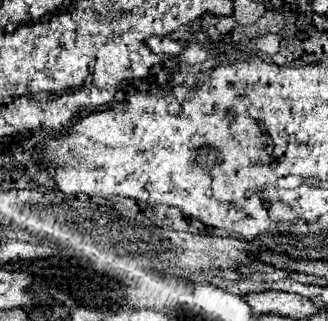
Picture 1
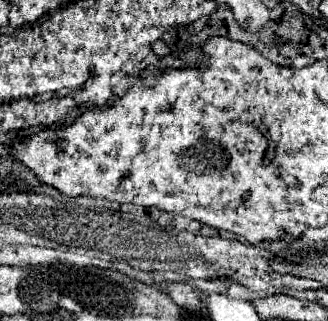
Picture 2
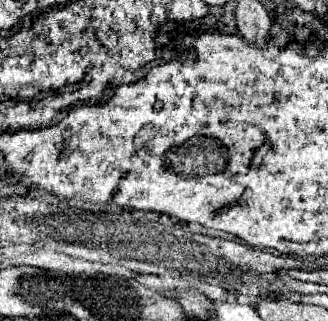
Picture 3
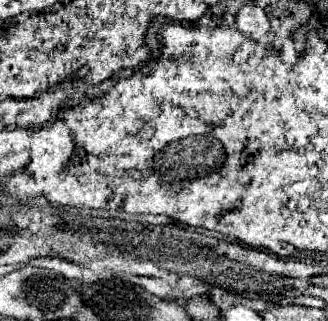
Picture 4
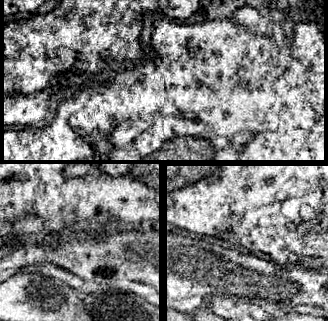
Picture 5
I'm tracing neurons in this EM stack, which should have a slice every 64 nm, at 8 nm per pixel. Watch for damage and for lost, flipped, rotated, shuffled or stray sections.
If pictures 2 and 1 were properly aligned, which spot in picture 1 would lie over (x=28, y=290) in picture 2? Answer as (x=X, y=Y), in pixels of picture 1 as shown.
(x=31, y=291)

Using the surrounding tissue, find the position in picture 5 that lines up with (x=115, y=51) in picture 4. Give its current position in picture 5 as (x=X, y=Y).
(x=119, y=50)

